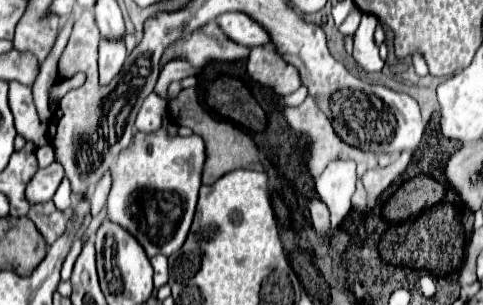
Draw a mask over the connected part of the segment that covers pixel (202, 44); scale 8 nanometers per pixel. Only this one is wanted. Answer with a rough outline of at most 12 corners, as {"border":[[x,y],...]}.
{"border":[[212,21],[166,49],[172,57],[206,67],[212,61],[240,61],[248,47],[232,43]]}

